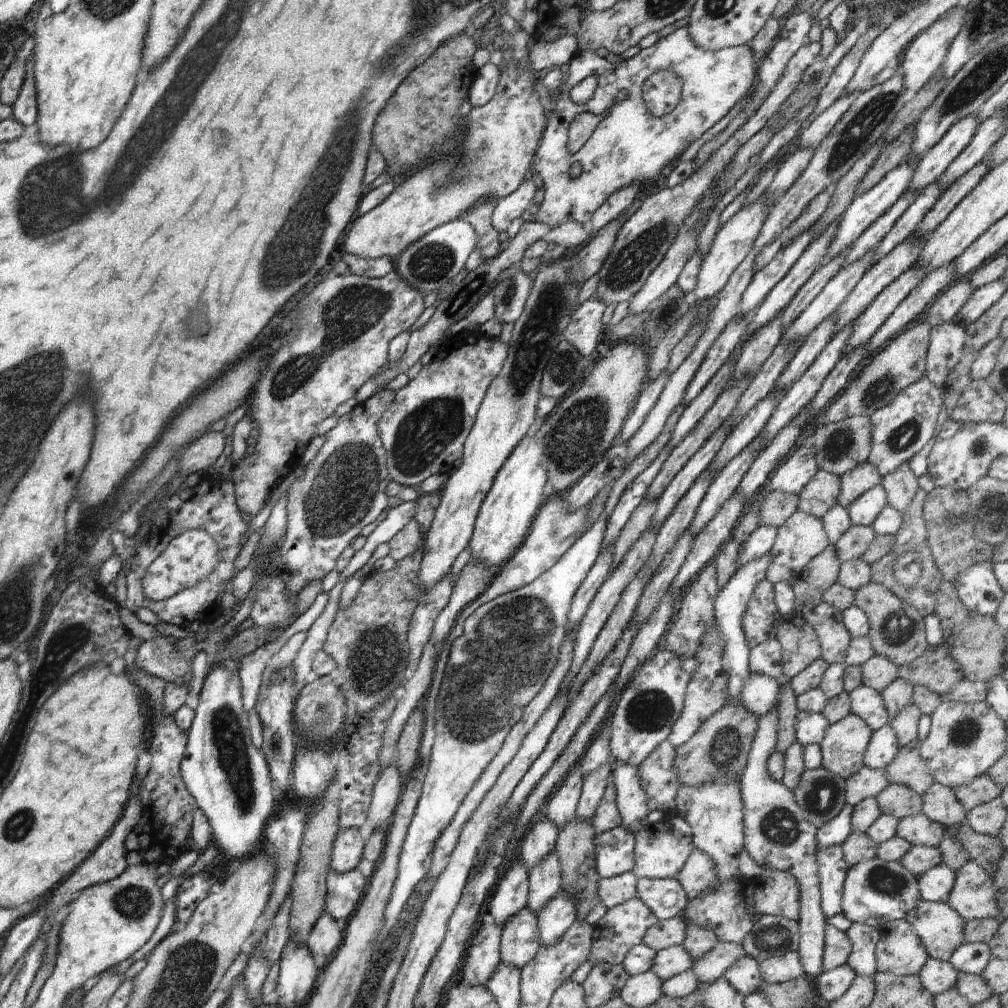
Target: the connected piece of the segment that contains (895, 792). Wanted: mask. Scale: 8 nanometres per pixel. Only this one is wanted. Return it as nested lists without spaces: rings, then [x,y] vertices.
[[[890,783],[889,786],[876,797],[882,814],[894,816],[898,820],[922,814],[923,799],[908,786]]]

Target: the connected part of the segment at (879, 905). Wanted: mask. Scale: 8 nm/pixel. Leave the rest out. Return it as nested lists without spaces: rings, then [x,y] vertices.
[[[879,857],[849,868],[842,896],[842,914],[852,923],[877,929],[882,924],[906,919],[922,900],[919,877],[908,871],[899,861],[885,862]]]

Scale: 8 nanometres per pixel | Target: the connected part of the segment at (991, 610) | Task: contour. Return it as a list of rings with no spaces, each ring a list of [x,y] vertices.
[[[990,561],[969,567],[955,579],[954,587],[960,601],[970,611],[994,617],[999,612],[1005,591],[996,581]]]

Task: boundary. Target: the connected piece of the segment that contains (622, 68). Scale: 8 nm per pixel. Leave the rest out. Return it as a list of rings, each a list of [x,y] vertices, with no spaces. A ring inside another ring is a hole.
[[[688,26],[672,32],[666,38],[659,39],[650,48],[640,50],[633,58],[617,64],[611,64],[606,58],[600,58],[594,51],[580,50],[577,56],[574,56],[564,68],[566,84],[563,85],[559,96],[560,100],[557,100],[555,104],[556,107],[547,117],[547,125],[531,165],[530,173],[536,172],[541,176],[544,189],[544,198],[539,208],[535,210],[536,221],[546,224],[546,226],[559,226],[569,221],[575,221],[589,227],[590,216],[594,215],[594,212],[601,208],[614,192],[635,183],[640,183],[642,187],[654,180],[665,172],[693,142],[720,122],[740,100],[751,95],[757,82],[758,64],[749,44],[724,48],[720,51],[710,51],[698,47],[692,41]],[[662,70],[671,71],[679,77],[682,84],[681,100],[668,115],[656,117],[647,110],[642,88],[644,82],[652,77],[652,74]],[[589,76],[595,76],[598,79],[598,88],[587,104],[575,104],[571,100],[570,92],[574,86],[579,85]],[[620,90],[628,92],[628,97],[625,100],[616,100],[616,94]],[[582,112],[602,116],[602,120],[581,150],[576,154],[570,154],[567,150],[569,125],[576,115]],[[574,162],[579,162],[584,172],[579,178],[572,179],[569,176],[569,170]]]

